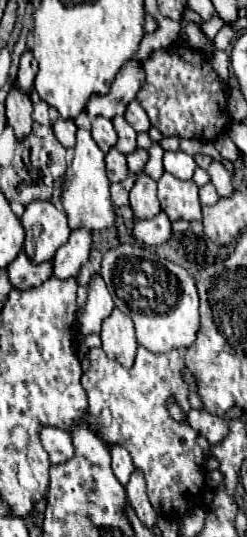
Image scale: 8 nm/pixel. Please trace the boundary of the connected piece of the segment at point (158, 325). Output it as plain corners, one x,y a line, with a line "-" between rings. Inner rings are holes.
120,244
104,254
102,280
106,282
118,310
134,322
138,344
150,352
184,350
196,340
198,332
198,294
194,278
178,264
164,260
134,244

